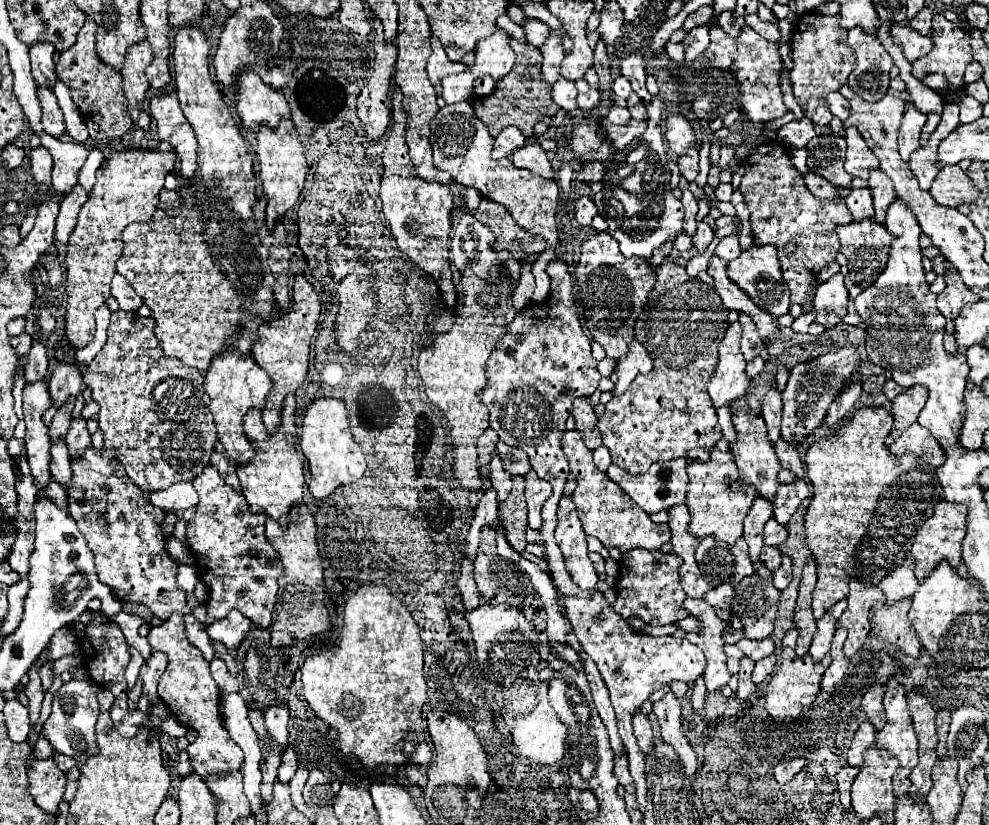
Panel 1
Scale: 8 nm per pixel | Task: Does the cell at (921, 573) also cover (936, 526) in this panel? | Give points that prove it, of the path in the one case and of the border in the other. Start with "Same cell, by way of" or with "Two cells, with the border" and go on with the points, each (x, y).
Same cell, by way of (930, 564)

